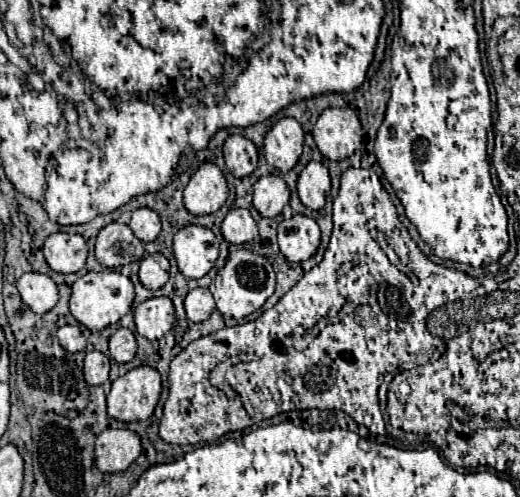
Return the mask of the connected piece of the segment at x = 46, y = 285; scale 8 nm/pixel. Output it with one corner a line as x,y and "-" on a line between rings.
27,272
17,280
17,290
23,304
29,306
35,314
45,314
57,304
57,286
47,274

